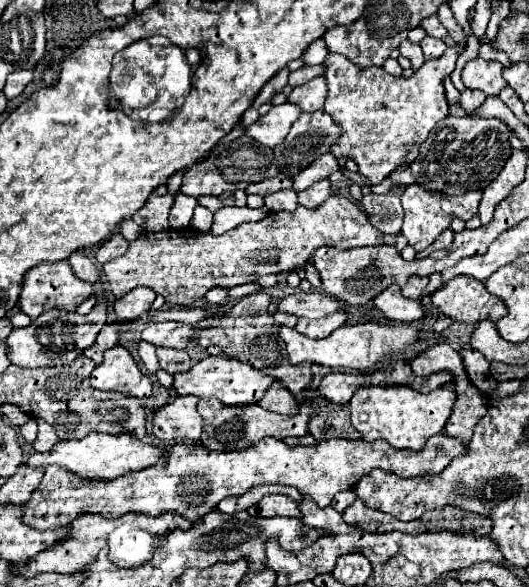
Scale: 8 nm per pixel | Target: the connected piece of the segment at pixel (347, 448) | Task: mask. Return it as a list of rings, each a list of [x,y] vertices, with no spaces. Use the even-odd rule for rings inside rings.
[[[443,433],[431,437],[425,449],[411,453],[409,449],[391,449],[387,441],[367,443],[363,439],[329,439],[313,447],[289,447],[283,441],[267,437],[267,443],[257,443],[241,451],[217,453],[195,443],[167,445],[163,455],[153,467],[127,473],[115,481],[79,481],[73,473],[49,465],[39,487],[23,507],[21,521],[39,531],[65,527],[79,515],[97,513],[101,517],[121,517],[125,513],[143,513],[159,517],[163,513],[175,513],[189,521],[195,521],[217,507],[225,497],[239,497],[259,483],[281,483],[297,487],[301,493],[313,497],[319,507],[333,501],[339,491],[351,489],[359,477],[373,469],[383,469],[399,477],[439,475],[455,457],[465,455],[467,445],[459,439]]]

